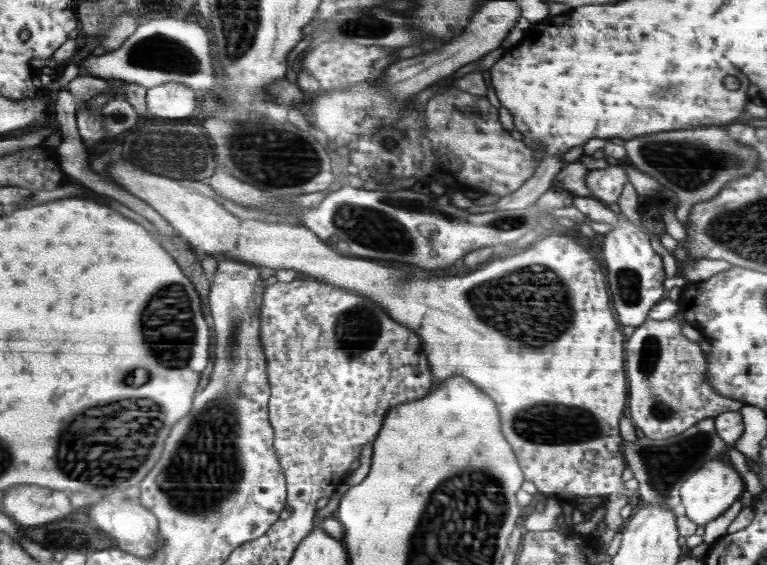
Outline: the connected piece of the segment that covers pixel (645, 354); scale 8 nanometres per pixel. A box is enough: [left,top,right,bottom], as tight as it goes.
[628,311,746,441]

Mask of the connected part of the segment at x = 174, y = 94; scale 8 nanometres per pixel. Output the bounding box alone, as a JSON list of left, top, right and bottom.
[147,82,200,118]

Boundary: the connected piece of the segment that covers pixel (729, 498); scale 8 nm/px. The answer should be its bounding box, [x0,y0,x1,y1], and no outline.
[679,460,744,527]

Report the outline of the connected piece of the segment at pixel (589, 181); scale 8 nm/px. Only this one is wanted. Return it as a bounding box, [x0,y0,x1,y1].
[585,162,628,205]

